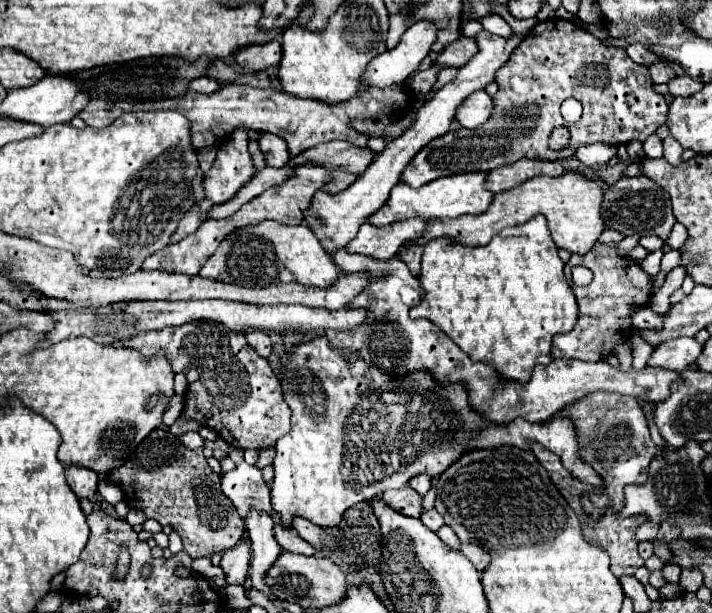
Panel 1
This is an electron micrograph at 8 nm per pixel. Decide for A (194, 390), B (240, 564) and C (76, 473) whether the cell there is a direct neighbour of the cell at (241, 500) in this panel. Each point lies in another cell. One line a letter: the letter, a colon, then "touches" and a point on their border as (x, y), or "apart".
A: touches (237, 447)
B: apart
C: apart

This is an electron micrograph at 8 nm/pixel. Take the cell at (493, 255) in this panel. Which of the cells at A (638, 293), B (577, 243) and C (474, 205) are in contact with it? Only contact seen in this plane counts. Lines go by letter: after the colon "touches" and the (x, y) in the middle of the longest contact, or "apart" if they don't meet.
A: touches (571, 328)
B: touches (499, 232)
C: apart

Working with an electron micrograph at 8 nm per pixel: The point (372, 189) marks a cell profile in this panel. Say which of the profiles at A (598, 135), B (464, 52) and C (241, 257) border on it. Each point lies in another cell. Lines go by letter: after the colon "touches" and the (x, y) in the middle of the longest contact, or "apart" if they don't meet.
A: touches (419, 150)
B: touches (474, 55)
C: touches (318, 238)

